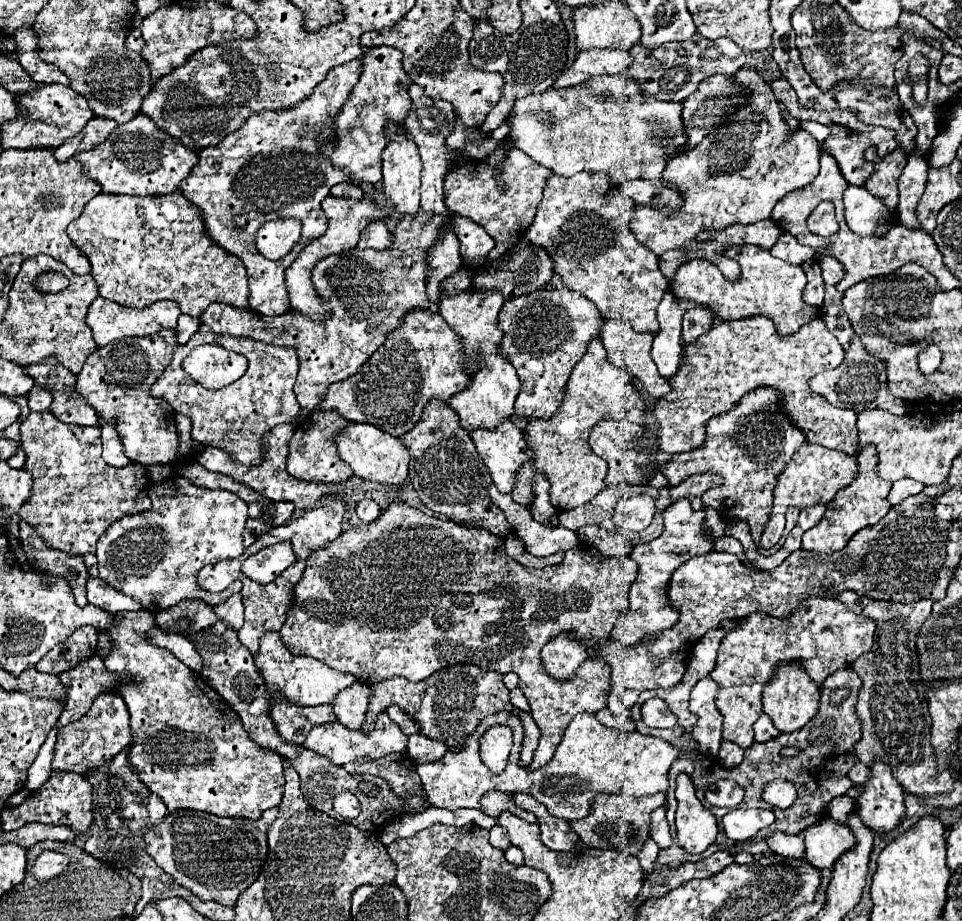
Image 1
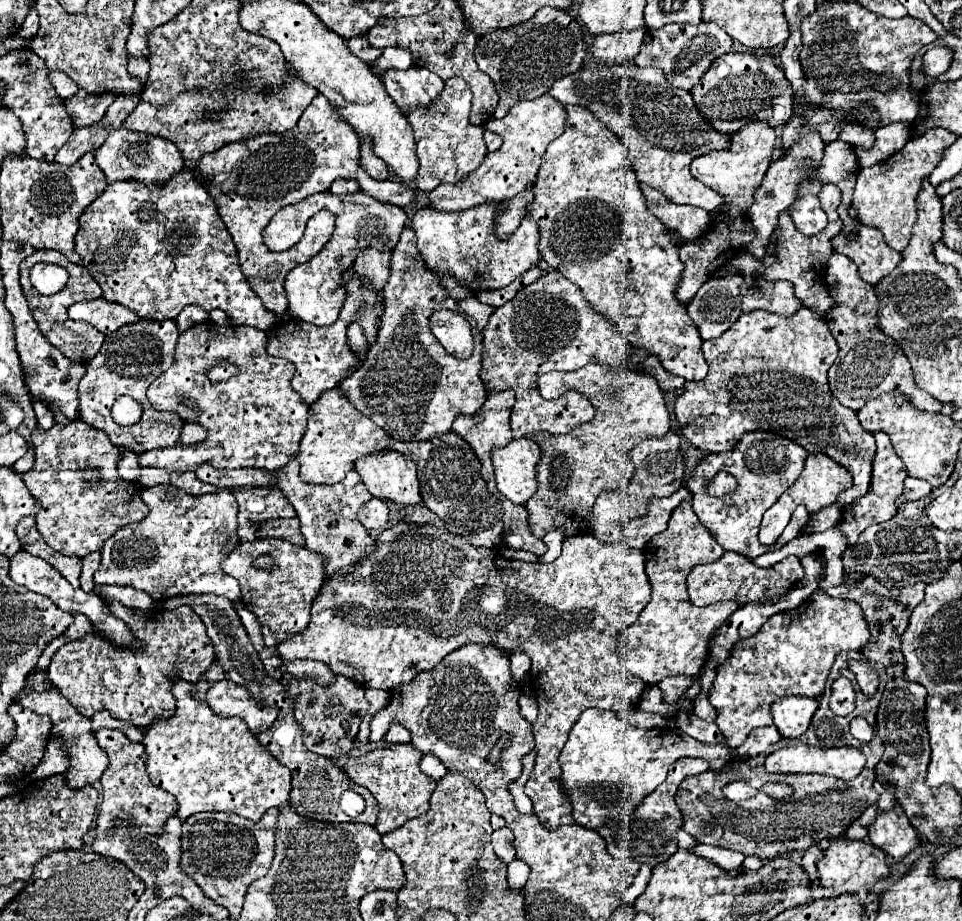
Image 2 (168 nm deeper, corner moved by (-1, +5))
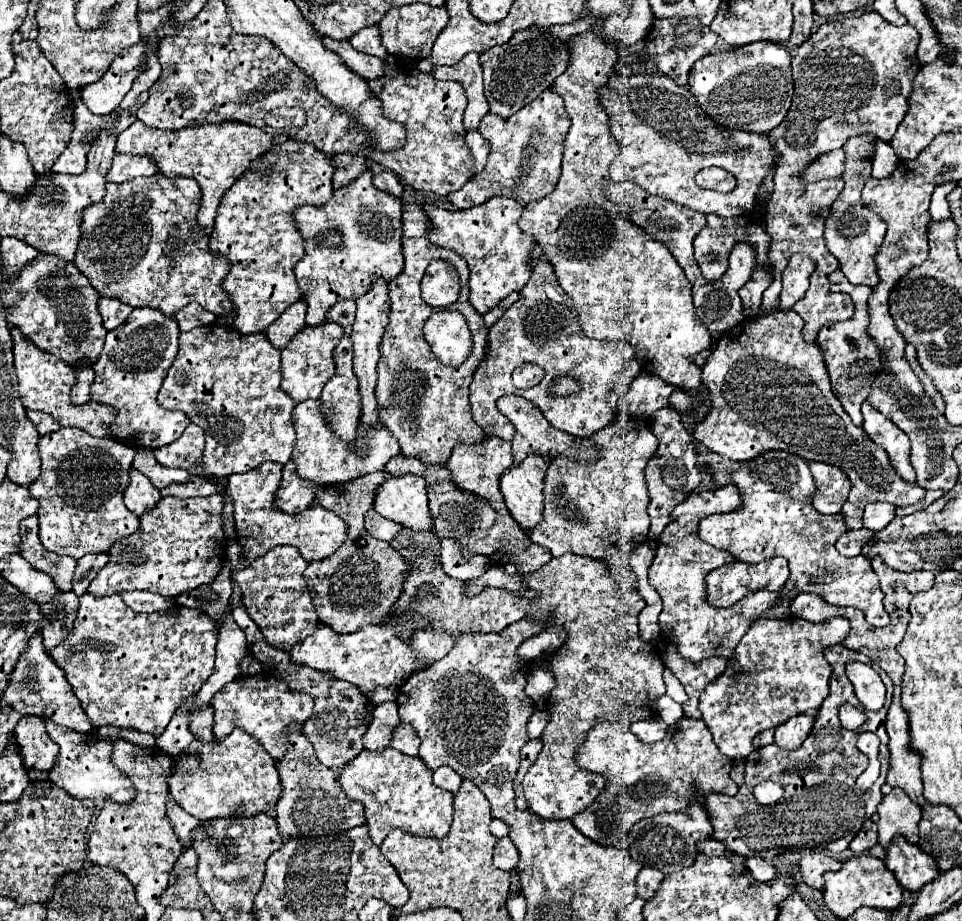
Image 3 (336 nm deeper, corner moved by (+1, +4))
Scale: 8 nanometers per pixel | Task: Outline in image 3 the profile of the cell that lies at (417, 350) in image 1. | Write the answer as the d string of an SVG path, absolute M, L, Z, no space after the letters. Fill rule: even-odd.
M410 203L410 205L404 205L402 211L404 211L402 215L404 269L400 275L396 275L388 283L388 295L390 295L392 305L390 305L390 321L386 325L386 331L380 343L376 403L378 403L380 423L384 423L390 429L390 433L398 439L402 455L418 457L418 459L424 459L426 463L440 463L450 457L458 441L474 443L474 441L480 441L484 435L482 427L472 419L468 387L472 383L472 375L476 367L484 359L488 329L486 329L482 315L468 301L468 265L464 263L464 259L456 255L454 251L440 249L428 241L426 237L428 219L420 205ZM432 259L448 261L460 277L460 297L456 303L448 305L446 309L452 309L464 315L472 331L474 349L472 349L470 359L458 367L448 367L440 363L422 335L424 321L430 317L434 309L422 301L420 281Z

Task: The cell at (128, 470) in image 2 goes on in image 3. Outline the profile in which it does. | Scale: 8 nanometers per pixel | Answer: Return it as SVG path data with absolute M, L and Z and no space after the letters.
M130 469L130 485L124 491L126 507L132 513L142 515L150 507L154 507L158 503L158 499L160 499L160 491L156 487L152 487L152 483L140 471Z

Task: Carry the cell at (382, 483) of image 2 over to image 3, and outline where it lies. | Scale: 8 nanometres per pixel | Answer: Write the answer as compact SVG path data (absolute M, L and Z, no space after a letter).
M390 475L376 489L374 509L400 525L422 531L432 529L432 517L426 499L426 481L418 475Z

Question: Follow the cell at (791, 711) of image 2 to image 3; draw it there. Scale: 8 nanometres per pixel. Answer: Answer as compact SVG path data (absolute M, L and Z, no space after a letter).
M798 713L790 717L788 721L776 727L776 743L786 751L800 747L812 729L812 723L814 723L814 717L806 713Z

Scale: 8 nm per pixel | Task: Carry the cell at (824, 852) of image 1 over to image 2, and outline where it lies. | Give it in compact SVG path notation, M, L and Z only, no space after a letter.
M836 838L830 840L830 846L826 850L826 858L818 862L818 878L820 886L836 890L836 894L846 892L872 892L874 884L882 878L890 876L890 866L886 864L886 854L872 846L870 842L854 842L848 838Z

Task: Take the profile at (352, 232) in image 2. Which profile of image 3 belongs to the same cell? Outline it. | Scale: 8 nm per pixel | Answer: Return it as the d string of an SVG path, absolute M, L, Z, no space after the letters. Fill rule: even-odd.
M370 171L360 175L348 187L334 191L326 205L298 207L292 217L300 235L308 241L308 251L294 269L300 297L308 301L308 325L322 325L332 305L364 295L372 275L382 275L386 281L390 281L402 271L402 201L376 189L372 185ZM328 231L338 231L342 235L340 247L330 247L324 241L316 243L318 235Z

